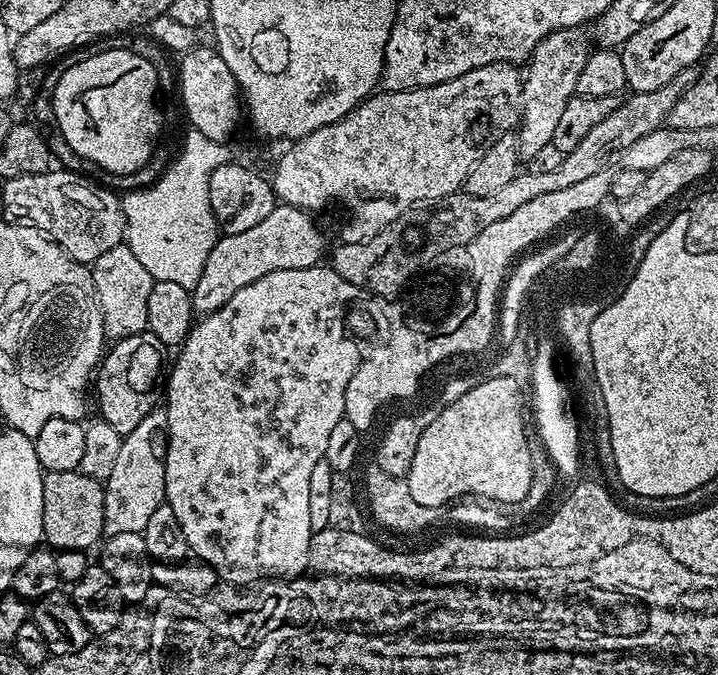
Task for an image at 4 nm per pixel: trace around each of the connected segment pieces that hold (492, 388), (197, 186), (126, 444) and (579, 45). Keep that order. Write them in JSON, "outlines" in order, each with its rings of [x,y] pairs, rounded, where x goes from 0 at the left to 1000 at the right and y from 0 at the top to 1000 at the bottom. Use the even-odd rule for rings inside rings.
{"outlines":[[[[717,556],[713,557],[685,557],[681,563],[671,564],[670,569],[669,564],[659,567],[657,576],[650,579],[649,584],[645,584],[643,590],[638,590],[635,596],[628,596],[624,604],[616,606],[613,616],[606,619],[604,625],[599,627],[599,631],[593,631],[593,637],[588,643],[588,650],[582,653],[582,667],[577,667],[577,684],[571,690],[565,707],[571,720],[571,732],[577,732],[581,744],[600,747],[603,750],[618,750],[625,745],[625,742],[623,744],[624,735],[641,735],[635,738],[677,738],[671,735],[691,735],[692,742],[689,745],[701,750],[705,745],[716,745],[734,732],[737,680],[733,661],[733,643],[727,637],[727,627],[724,628],[724,569],[721,566],[724,563]]],[[[266,199],[256,207],[256,227],[228,255],[228,262],[219,273],[201,279],[196,284],[184,284],[171,292],[173,329],[175,333],[175,360],[187,370],[187,382],[203,394],[213,416],[248,418],[248,424],[267,428],[281,412],[281,394],[287,394],[287,382],[292,382],[292,370],[298,370],[304,354],[301,324],[292,308],[292,258],[304,252],[304,246],[315,241],[313,215],[277,199]]],[[[227,603],[212,606],[187,637],[171,641],[170,667],[153,708],[143,713],[146,738],[146,796],[159,791],[199,790],[203,773],[214,763],[220,750],[231,745],[231,667],[234,665],[234,613]]],[[[806,40],[767,47],[760,56],[755,56],[755,62],[749,62],[734,90],[735,107],[733,101],[730,148],[724,154],[721,185],[721,225],[731,239],[740,240],[744,228],[755,222],[755,216],[767,213],[783,163],[788,163],[788,151],[802,141],[805,110],[811,110],[811,98],[816,98],[822,76],[822,53],[813,46],[812,40]]]]}

